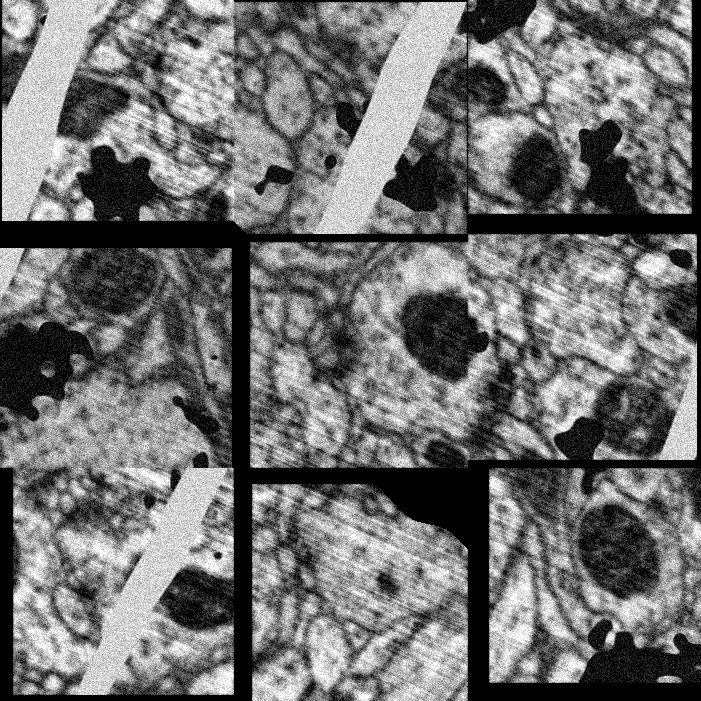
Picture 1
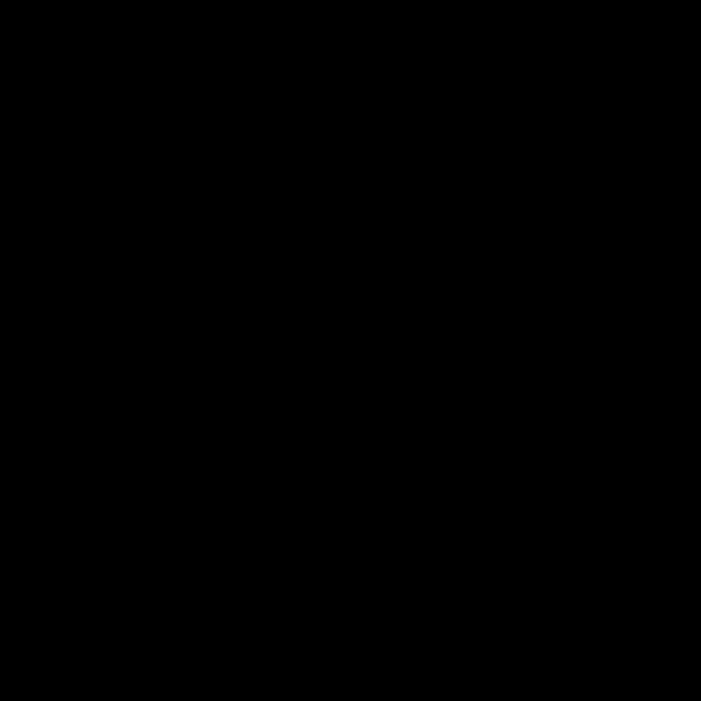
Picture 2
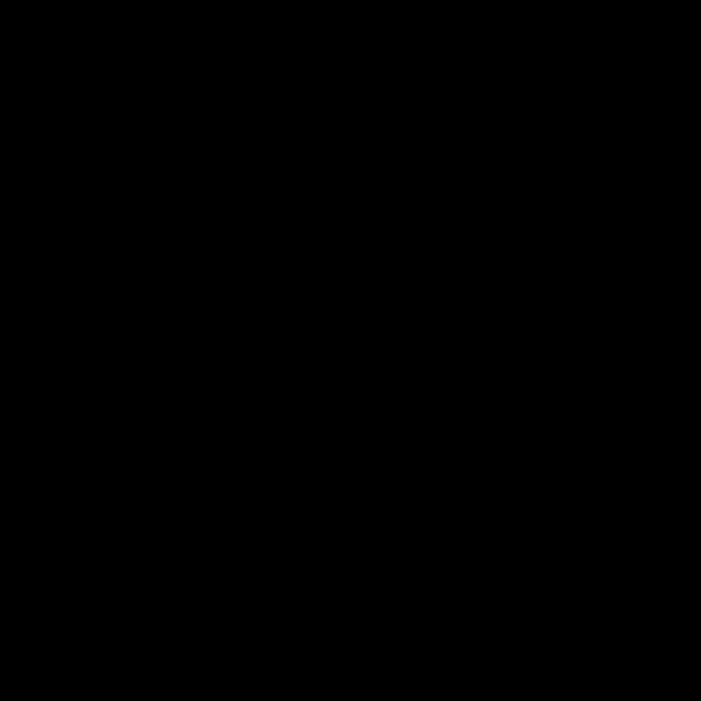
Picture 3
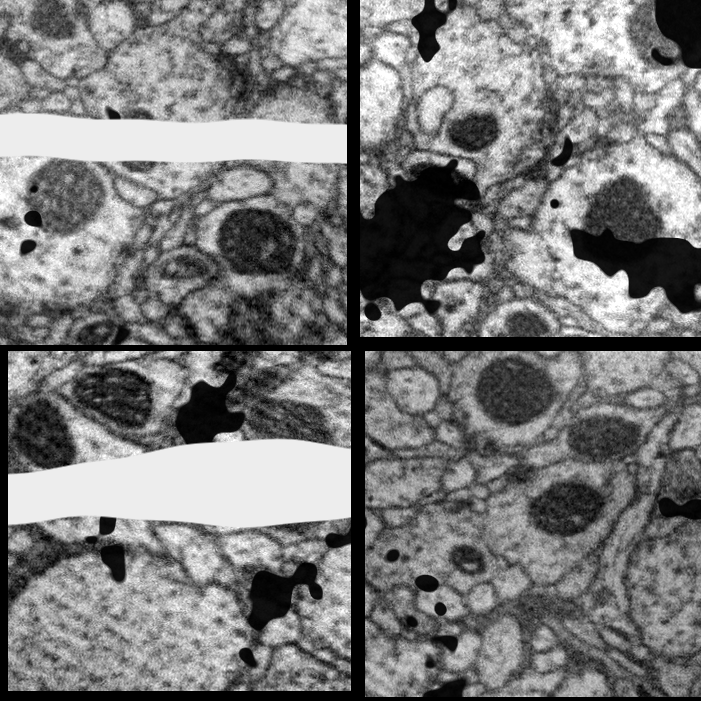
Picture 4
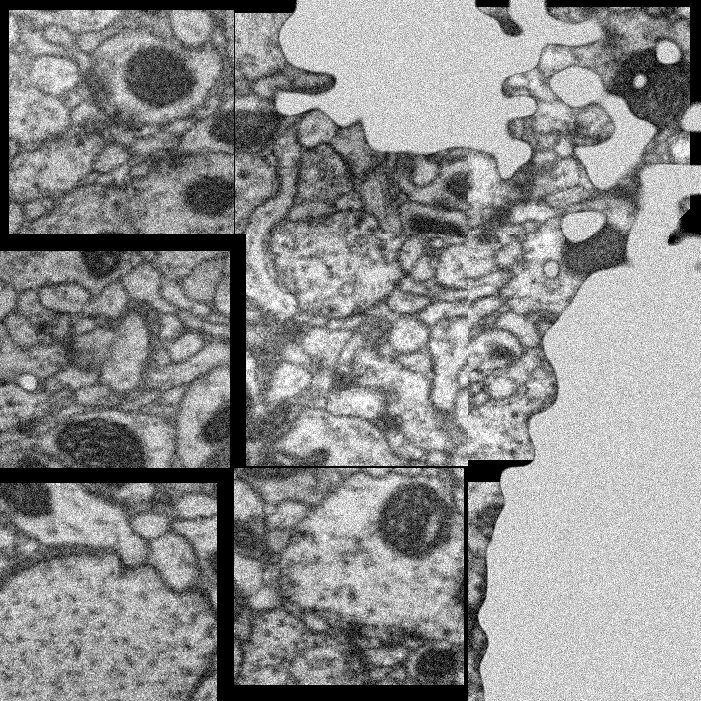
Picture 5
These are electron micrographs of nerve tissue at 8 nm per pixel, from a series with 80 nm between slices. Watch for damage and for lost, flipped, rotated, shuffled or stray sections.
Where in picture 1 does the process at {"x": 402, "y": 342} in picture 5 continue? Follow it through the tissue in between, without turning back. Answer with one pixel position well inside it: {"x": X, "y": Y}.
{"x": 105, "y": 56}

